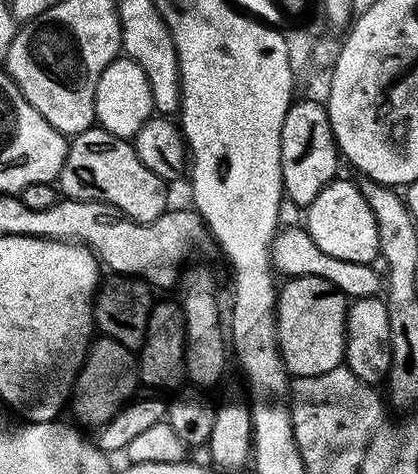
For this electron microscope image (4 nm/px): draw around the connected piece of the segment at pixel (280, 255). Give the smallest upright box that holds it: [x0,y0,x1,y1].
[273,226,382,300]

